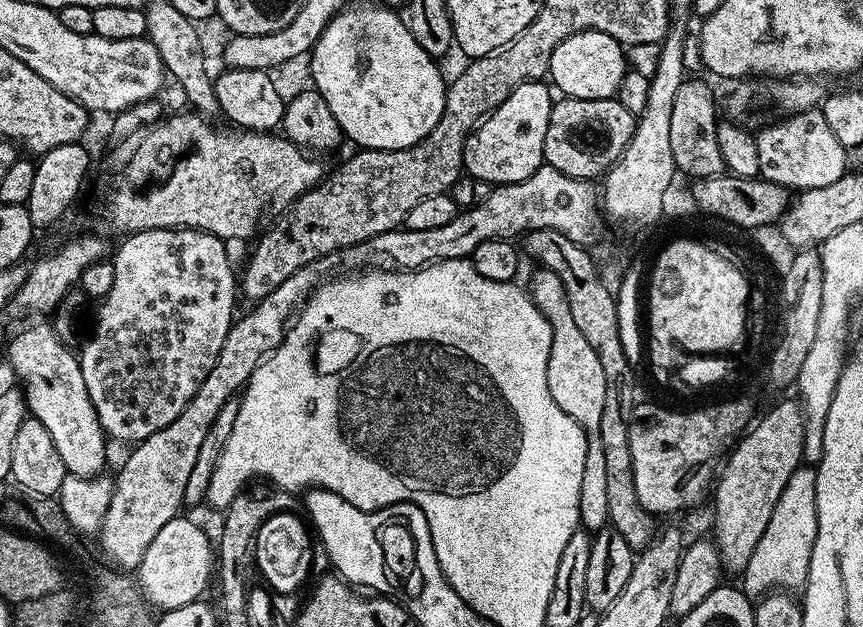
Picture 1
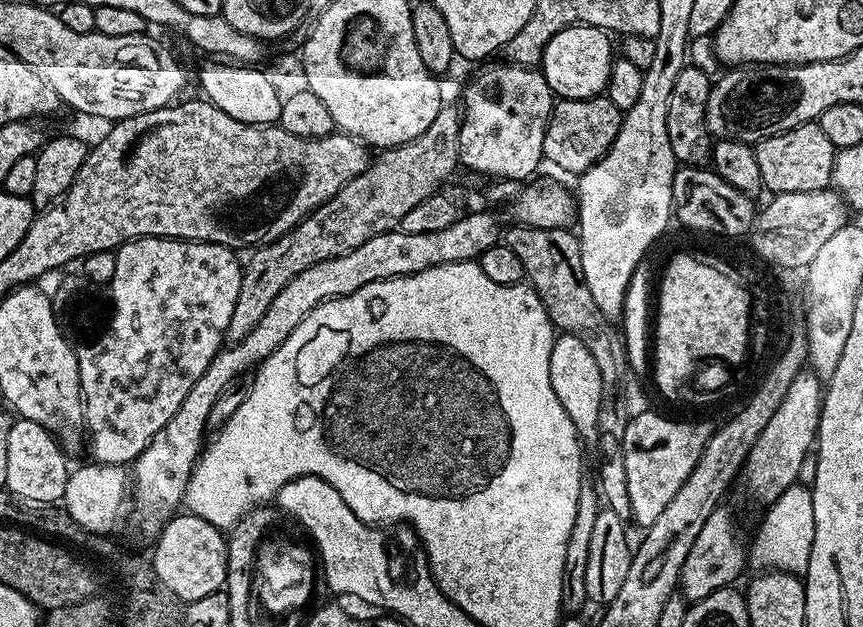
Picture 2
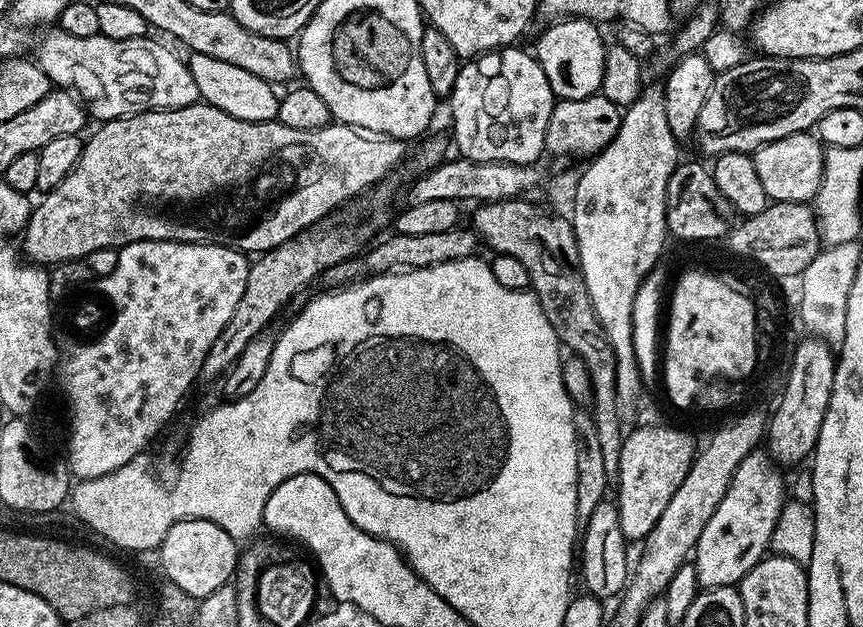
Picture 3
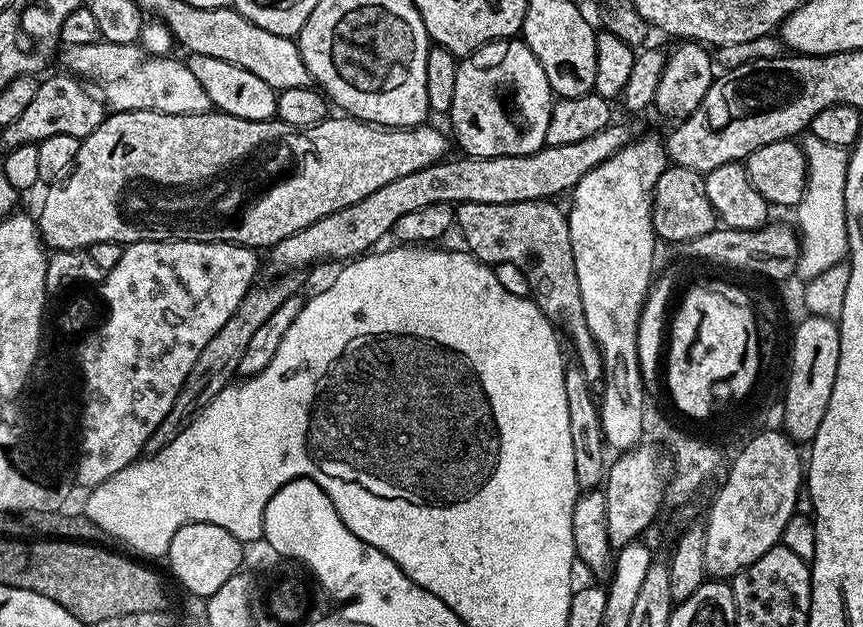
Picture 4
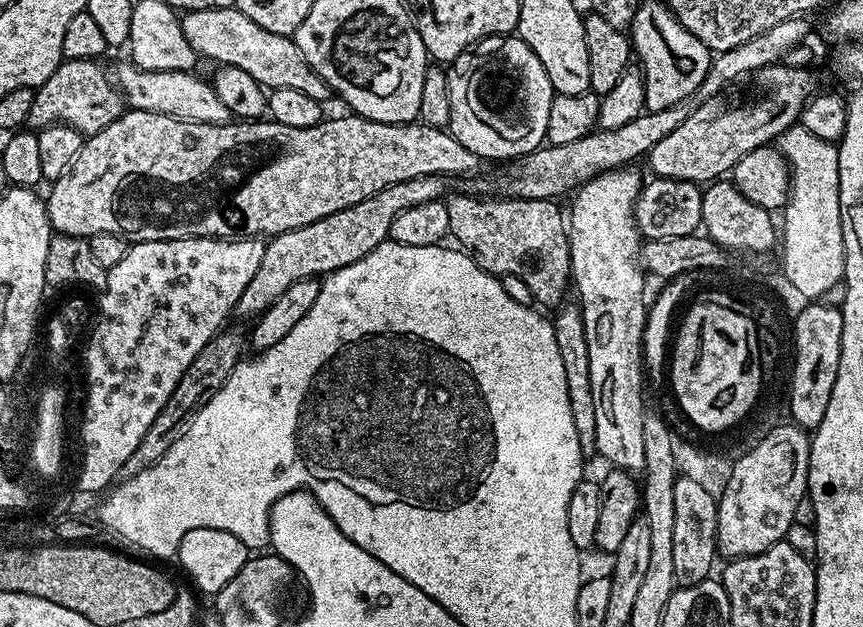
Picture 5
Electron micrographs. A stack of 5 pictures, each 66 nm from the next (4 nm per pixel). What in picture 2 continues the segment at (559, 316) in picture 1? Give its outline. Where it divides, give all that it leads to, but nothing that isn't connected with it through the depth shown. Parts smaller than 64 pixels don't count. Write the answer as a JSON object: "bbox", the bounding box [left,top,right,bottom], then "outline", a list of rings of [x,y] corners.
{"bbox":[550,333,604,450],"outline":[[[561,333],[553,339],[550,354],[550,384],[558,396],[563,409],[576,428],[583,445],[592,450],[599,447],[601,440],[600,416],[604,397],[604,383],[599,373],[598,362],[576,335]]]}

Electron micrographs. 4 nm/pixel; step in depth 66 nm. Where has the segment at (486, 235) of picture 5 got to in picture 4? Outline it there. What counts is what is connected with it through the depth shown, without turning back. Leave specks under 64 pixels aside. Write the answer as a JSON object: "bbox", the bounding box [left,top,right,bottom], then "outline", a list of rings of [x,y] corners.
{"bbox":[454,200,604,385],"outline":[[[552,200],[509,204],[466,202],[455,205],[454,224],[458,232],[460,228],[465,244],[463,247],[477,260],[489,266],[510,262],[526,274],[526,282],[530,282],[532,291],[530,298],[553,326],[572,339],[578,367],[589,384],[599,385],[604,379],[602,354],[594,342],[594,334],[590,334],[590,326],[586,326],[582,290],[578,290],[578,270],[574,270],[574,250],[570,246],[565,209],[559,208]]]}

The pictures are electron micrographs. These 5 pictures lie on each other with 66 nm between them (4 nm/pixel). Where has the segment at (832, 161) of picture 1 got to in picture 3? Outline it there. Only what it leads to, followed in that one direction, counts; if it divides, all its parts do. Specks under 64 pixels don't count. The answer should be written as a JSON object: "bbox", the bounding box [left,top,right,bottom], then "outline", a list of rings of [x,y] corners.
{"bbox":[751,131,825,204],"outline":[[[806,131],[786,134],[786,138],[778,138],[774,142],[763,144],[751,153],[754,170],[758,170],[762,190],[766,190],[769,201],[799,204],[815,201],[824,169],[824,150],[825,145],[820,143],[819,136]]]}

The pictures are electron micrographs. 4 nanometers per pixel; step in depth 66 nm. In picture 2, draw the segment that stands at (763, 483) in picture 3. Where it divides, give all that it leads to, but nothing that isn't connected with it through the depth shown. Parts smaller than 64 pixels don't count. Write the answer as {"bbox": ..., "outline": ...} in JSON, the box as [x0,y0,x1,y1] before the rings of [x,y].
{"bbox":[679,506,746,602],"outline":[[[727,506],[718,507],[710,518],[706,518],[706,526],[702,526],[698,538],[694,538],[694,546],[690,546],[690,554],[686,554],[686,562],[680,571],[679,591],[689,602],[706,598],[718,588],[735,585],[744,564],[746,568],[746,544],[740,541],[736,520]]]}

